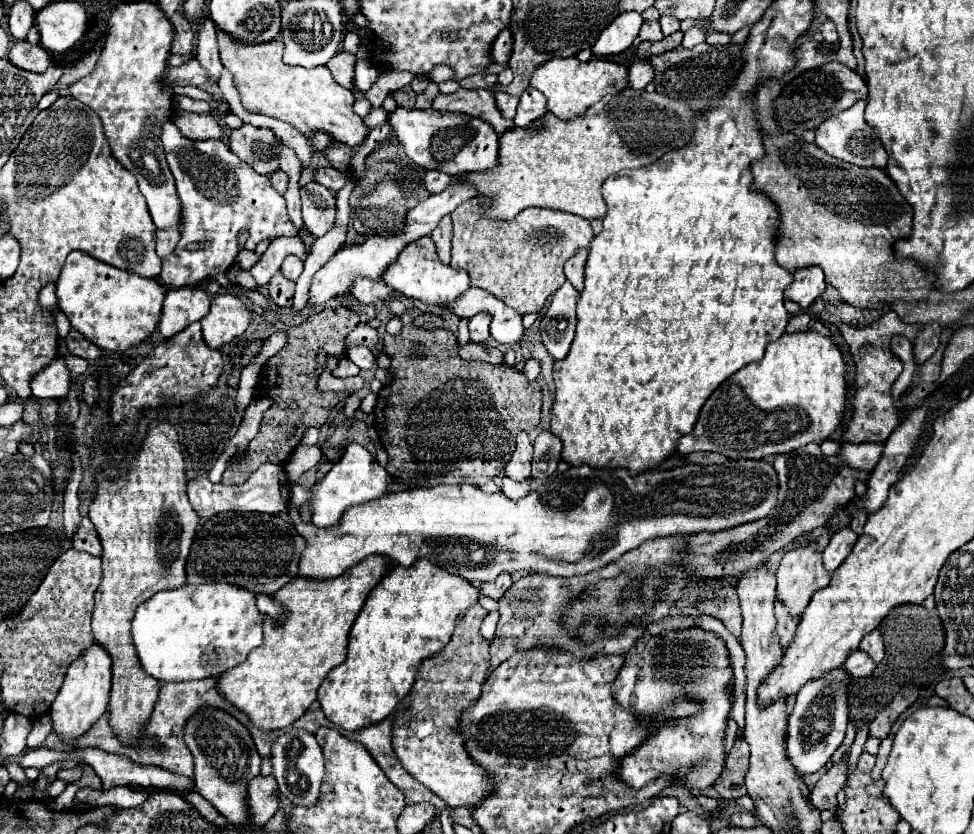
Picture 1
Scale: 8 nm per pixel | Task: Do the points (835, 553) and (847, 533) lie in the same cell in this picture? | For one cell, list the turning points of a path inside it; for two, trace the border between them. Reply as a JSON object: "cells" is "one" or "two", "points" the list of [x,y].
{"cells":"one","points":[[831,549]]}

